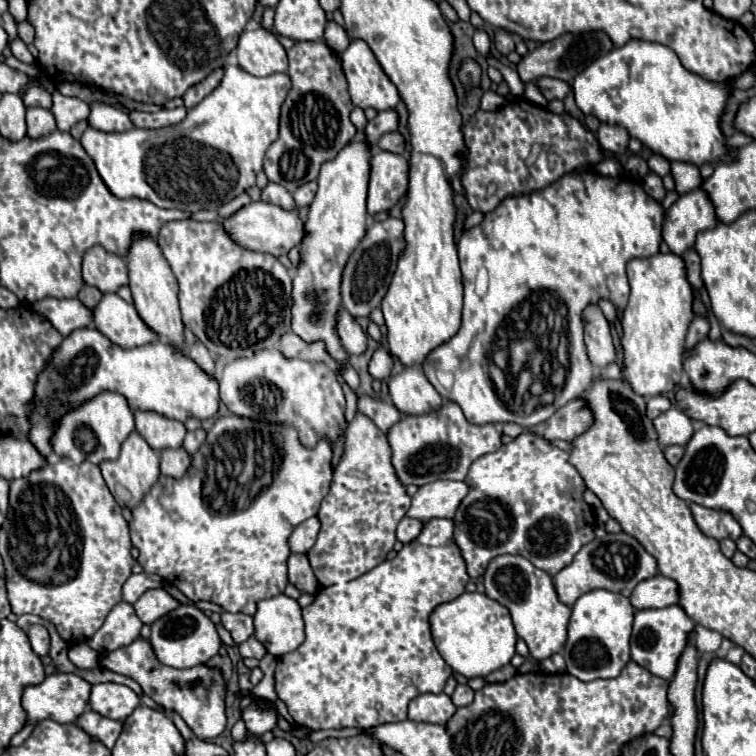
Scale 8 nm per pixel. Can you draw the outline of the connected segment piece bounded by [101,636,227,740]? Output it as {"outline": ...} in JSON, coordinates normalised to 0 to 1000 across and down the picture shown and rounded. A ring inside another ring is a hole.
{"outline":[[[187,841],[181,847],[176,847],[171,854],[142,862],[134,870],[134,881],[147,889],[155,889],[155,892],[173,894],[179,902],[184,902],[184,907],[200,926],[205,926],[218,939],[234,942],[247,955],[247,960],[255,966],[255,971],[261,976],[279,979],[279,976],[287,976],[298,966],[300,902],[290,884],[276,884],[271,878],[263,878],[250,886],[234,886],[234,884],[218,881],[208,873],[200,849]]]}

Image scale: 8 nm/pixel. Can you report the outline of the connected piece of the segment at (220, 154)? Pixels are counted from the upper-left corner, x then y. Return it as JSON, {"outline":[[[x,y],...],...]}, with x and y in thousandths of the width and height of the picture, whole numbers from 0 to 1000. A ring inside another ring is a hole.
{"outline":[[[298,85],[292,111],[271,130],[271,138],[266,135],[253,143],[242,161],[210,172],[173,169],[168,175],[134,175],[118,167],[107,180],[107,190],[123,209],[139,246],[155,262],[184,262],[210,275],[237,275],[247,280],[287,278],[287,270],[308,265],[337,243],[340,228],[348,225],[351,201],[366,185],[369,148],[382,119],[385,103],[380,98],[340,103],[313,85]]]}

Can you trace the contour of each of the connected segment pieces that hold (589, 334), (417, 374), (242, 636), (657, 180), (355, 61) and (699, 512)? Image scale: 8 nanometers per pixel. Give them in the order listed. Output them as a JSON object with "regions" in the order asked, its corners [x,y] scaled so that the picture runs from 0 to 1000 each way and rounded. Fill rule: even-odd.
{"regions":[[[[790,405],[776,407],[776,413],[771,413],[771,418],[774,418],[774,423],[779,423],[776,434],[774,434],[774,455],[776,455],[779,476],[787,487],[800,487],[808,479],[813,479],[813,474],[816,474],[806,426],[800,423],[798,413]]],[[[554,484],[536,487],[530,495],[517,500],[515,524],[533,548],[560,548],[586,537],[586,526],[575,519],[575,511]]],[[[295,810],[292,812],[292,823],[295,828],[306,836],[308,847],[313,852],[324,849],[332,839],[335,839],[335,817],[327,815],[327,812],[306,812],[306,810]]],[[[864,228],[853,235],[851,249],[853,249],[853,254],[856,254],[858,259],[864,259],[864,262],[866,262],[866,265],[872,265],[872,267],[880,262],[880,249],[877,249],[874,233],[869,233],[869,230],[864,230]]],[[[467,53],[451,71],[451,82],[470,140],[491,140],[504,148],[528,138],[530,127],[525,114],[507,95],[496,71],[480,53]]],[[[914,667],[911,672],[917,677],[917,685],[919,685],[925,701],[933,709],[940,709],[946,714],[956,714],[956,712],[978,714],[983,709],[978,690],[964,677],[940,675],[940,672],[933,672],[933,669],[925,669],[925,667]]]]}

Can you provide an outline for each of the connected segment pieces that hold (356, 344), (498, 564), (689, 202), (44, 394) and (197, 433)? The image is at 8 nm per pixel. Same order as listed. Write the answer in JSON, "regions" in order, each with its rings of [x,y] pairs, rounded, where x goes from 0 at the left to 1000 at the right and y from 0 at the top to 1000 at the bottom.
{"regions":[[[[448,407],[443,439],[446,439],[454,460],[462,468],[478,468],[478,466],[483,466],[483,460],[485,460],[485,442],[475,434],[475,429],[470,426],[470,421],[456,407]]],[[[663,733],[647,743],[639,759],[639,772],[647,791],[673,804],[681,836],[697,849],[700,862],[708,873],[721,873],[745,857],[750,847],[750,823],[755,807],[737,791],[731,765],[721,754],[705,749],[702,741],[687,733]]],[[[919,249],[882,278],[877,296],[877,317],[890,336],[903,336],[919,325],[919,312],[948,299],[946,272],[930,249]]],[[[115,431],[115,434],[94,439],[94,444],[89,444],[83,450],[83,455],[75,460],[67,481],[52,497],[52,508],[46,513],[46,542],[44,542],[44,553],[41,553],[44,566],[38,571],[38,582],[46,587],[46,593],[52,593],[52,598],[57,598],[57,603],[65,603],[67,601],[65,579],[73,566],[73,556],[78,550],[83,550],[83,545],[89,545],[89,540],[102,537],[139,516],[163,521],[176,542],[202,542],[208,548],[231,553],[237,558],[245,558],[250,550],[263,553],[263,556],[279,553],[287,548],[287,540],[290,540],[287,500],[279,497],[276,492],[271,492],[247,468],[239,468],[237,463],[231,463],[224,452],[200,452],[200,455],[181,458],[181,460],[160,460],[160,458],[149,455],[147,450],[142,450],[142,444],[136,444],[126,431]]],[[[269,566],[255,569],[255,571],[247,571],[245,585],[242,585],[242,593],[247,593],[247,598],[258,601],[263,595],[263,590],[271,585],[271,577],[274,577],[274,571]]]]}

